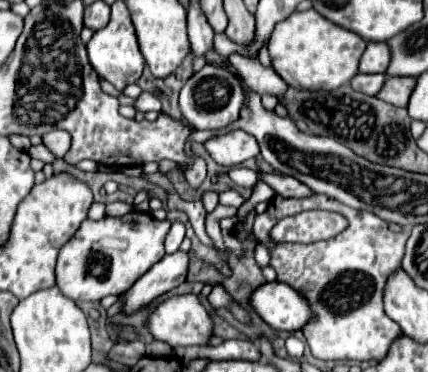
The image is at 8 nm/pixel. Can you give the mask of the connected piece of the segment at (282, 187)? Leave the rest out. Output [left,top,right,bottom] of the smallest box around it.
[262,172,312,198]

